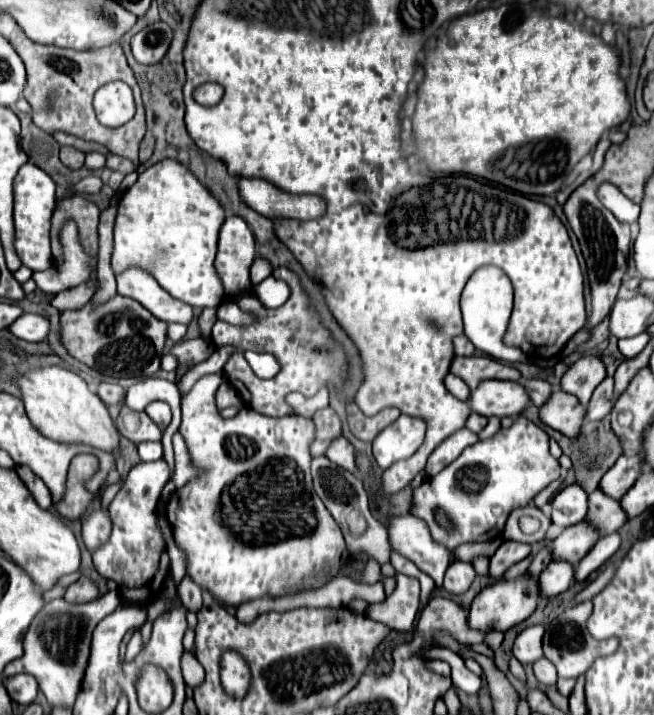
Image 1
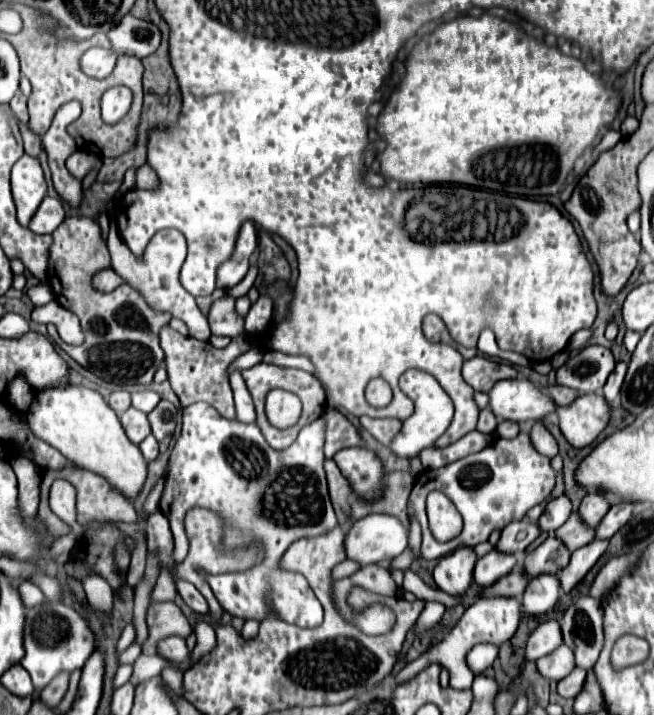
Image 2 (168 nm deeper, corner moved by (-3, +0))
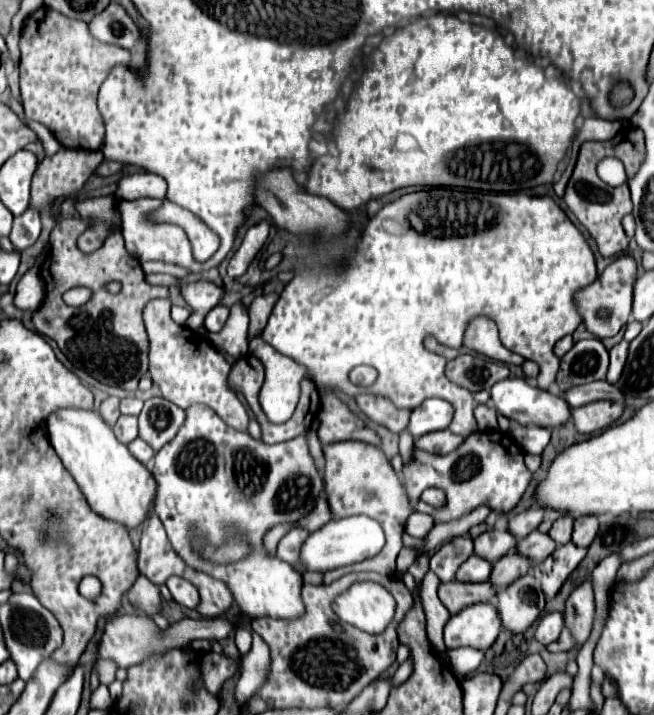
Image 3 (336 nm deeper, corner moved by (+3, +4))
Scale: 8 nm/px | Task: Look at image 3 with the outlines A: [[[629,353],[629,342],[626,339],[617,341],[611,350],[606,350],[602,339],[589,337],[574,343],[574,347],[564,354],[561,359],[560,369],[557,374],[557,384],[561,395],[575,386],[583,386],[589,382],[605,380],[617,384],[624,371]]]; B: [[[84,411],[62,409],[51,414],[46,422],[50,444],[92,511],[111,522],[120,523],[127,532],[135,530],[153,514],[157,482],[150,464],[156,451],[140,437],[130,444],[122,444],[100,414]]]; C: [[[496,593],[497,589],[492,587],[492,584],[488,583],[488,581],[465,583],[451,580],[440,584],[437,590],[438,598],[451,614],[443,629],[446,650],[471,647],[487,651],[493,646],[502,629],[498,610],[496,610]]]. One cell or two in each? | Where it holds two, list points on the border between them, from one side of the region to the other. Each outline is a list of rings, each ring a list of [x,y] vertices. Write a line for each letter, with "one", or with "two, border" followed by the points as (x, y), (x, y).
A: two, border (609, 350), (608, 365), (605, 379)
B: two, border (127, 445), (128, 451), (134, 457), (149, 466)
C: two, border (495, 605), (492, 602), (472, 603), (451, 615)

